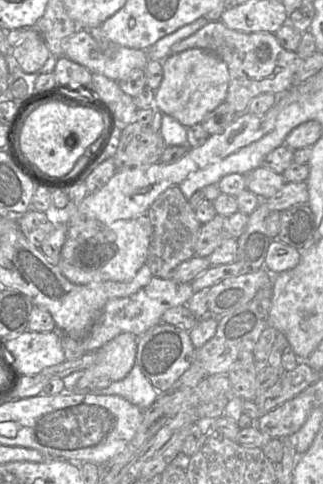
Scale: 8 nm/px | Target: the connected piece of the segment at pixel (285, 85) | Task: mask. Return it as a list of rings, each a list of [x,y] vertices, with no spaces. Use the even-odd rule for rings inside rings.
[[[210,21],[191,36],[174,43],[171,54],[193,48],[213,52],[227,64],[230,79],[224,102],[238,115],[246,112],[250,101],[262,93],[281,96],[290,90],[294,85],[293,76],[304,60],[296,51],[284,49],[275,34],[244,33],[229,29],[221,21]]]

